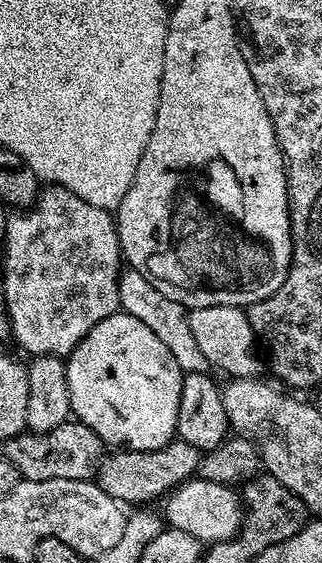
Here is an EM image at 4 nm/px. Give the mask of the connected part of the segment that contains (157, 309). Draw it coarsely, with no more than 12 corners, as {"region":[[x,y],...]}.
{"region":[[129,267],[121,312],[140,319],[174,353],[183,374],[207,372],[187,310]]}

